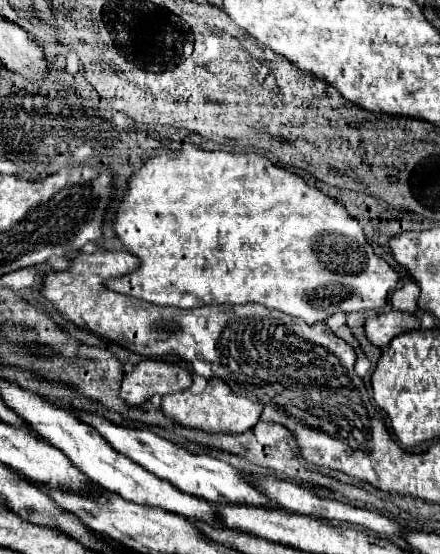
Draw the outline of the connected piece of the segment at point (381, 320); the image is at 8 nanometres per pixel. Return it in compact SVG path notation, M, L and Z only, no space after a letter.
M395 310L384 312L375 317L375 319L367 319L367 321L365 321L365 335L367 335L367 339L369 339L371 343L375 343L377 347L387 347L389 341L396 335L409 331L409 327L403 327L403 323L399 322L409 321L409 319L413 319L413 317L415 317L415 315L407 312Z

